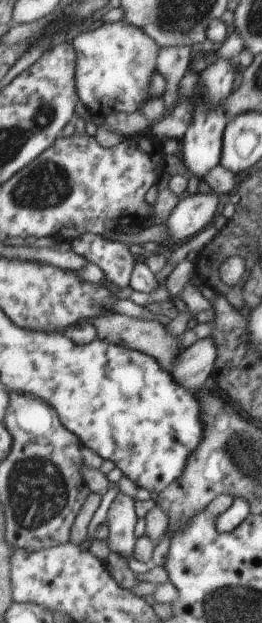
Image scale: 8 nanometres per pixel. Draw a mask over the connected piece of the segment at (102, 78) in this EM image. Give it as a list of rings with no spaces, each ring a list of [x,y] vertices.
[[[121,20],[77,34],[73,45],[77,50],[77,93],[92,115],[106,118],[115,112],[135,113],[143,106],[157,70],[159,46],[153,38]]]

